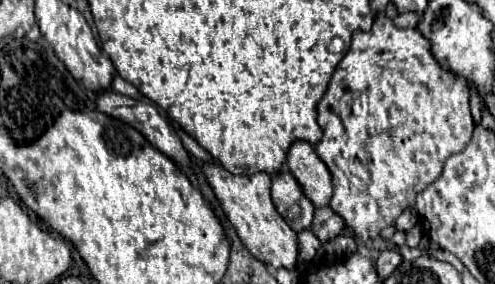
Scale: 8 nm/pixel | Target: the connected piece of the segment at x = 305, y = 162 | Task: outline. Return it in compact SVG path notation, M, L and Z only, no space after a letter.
M295 142L287 152L287 166L315 208L329 206L333 196L331 172L309 142Z

